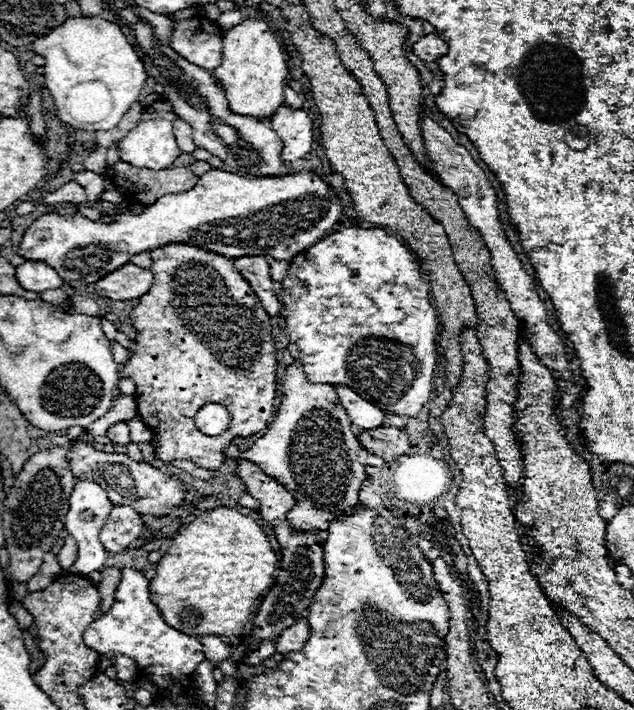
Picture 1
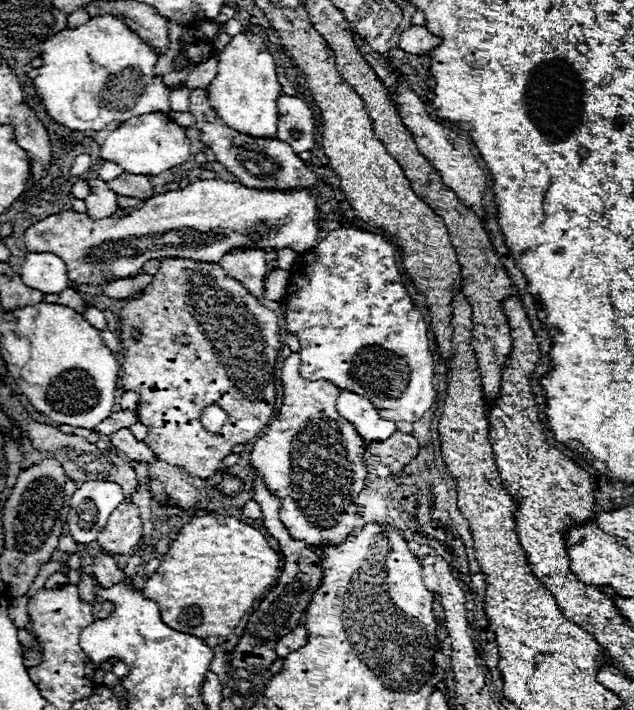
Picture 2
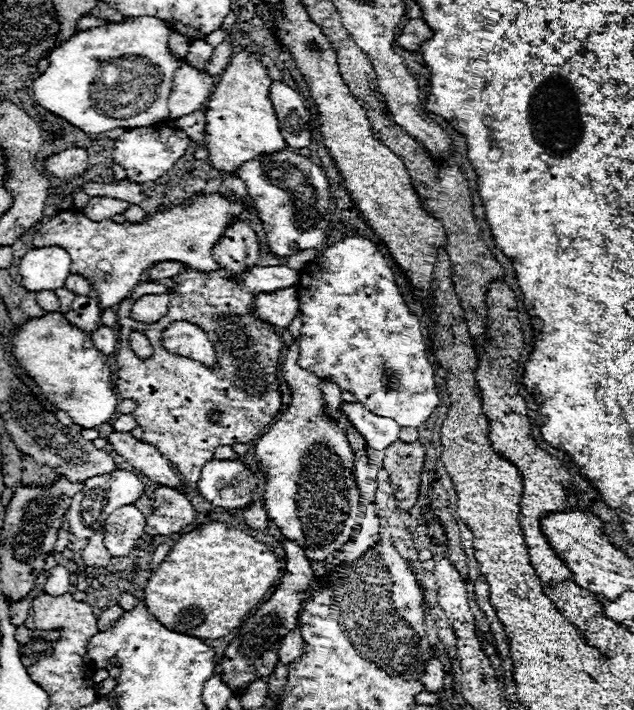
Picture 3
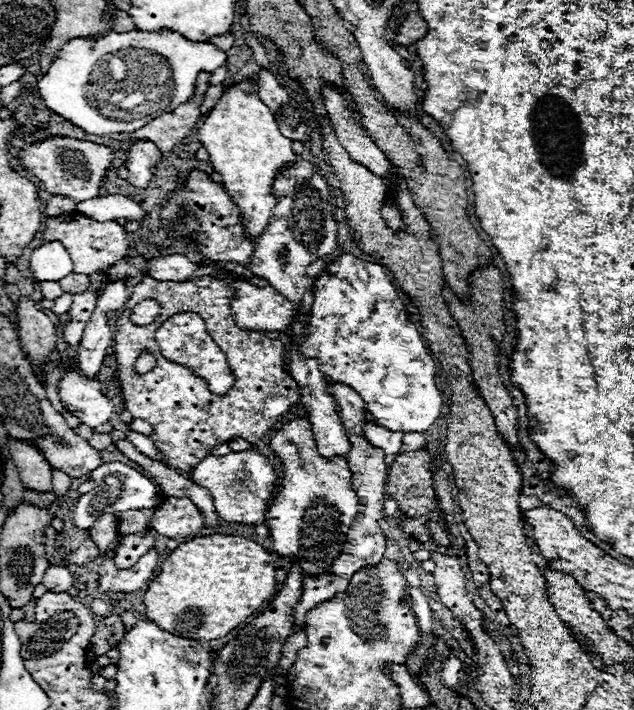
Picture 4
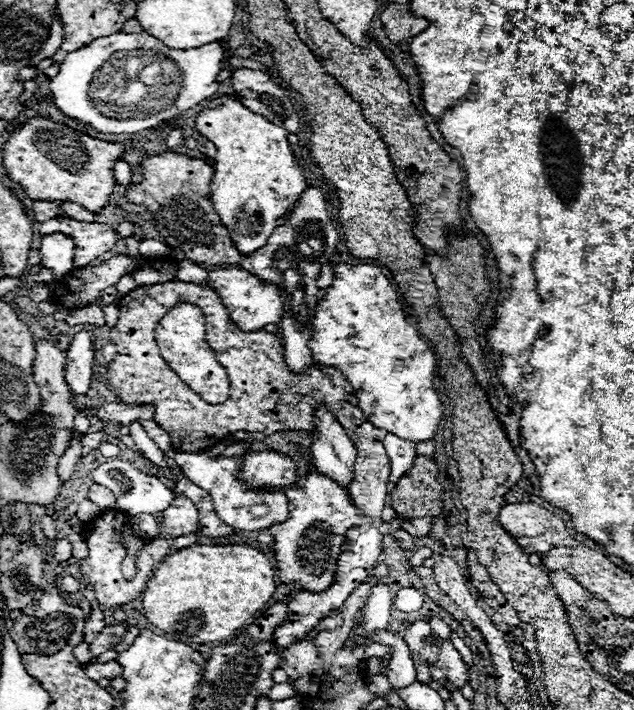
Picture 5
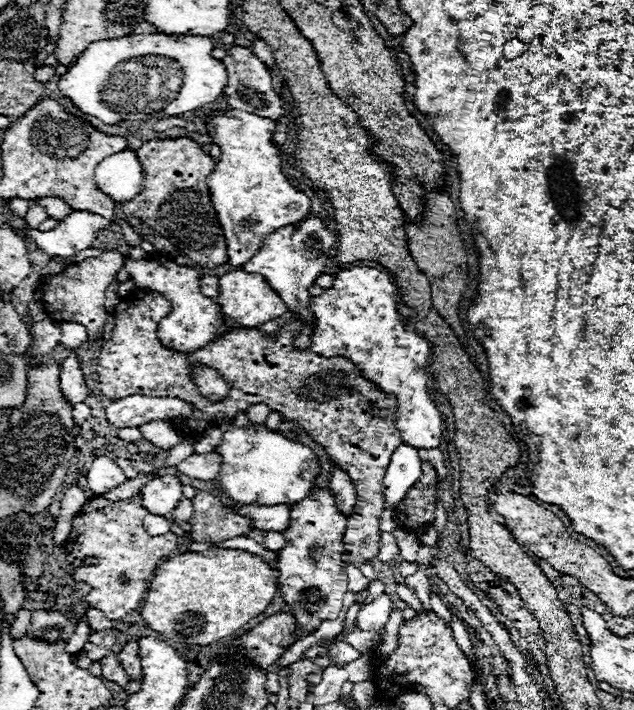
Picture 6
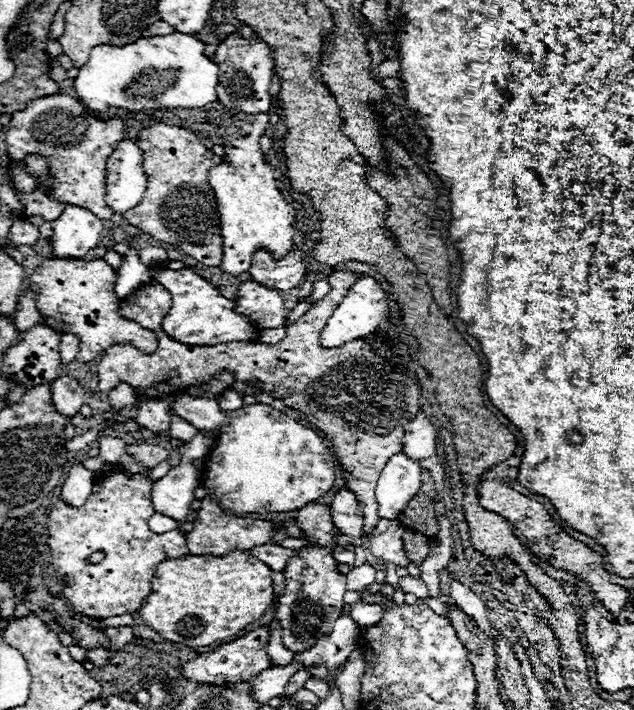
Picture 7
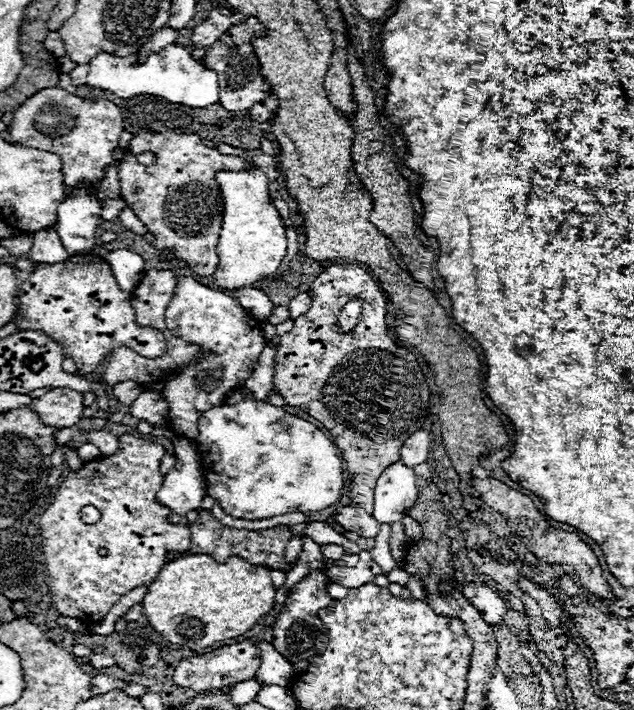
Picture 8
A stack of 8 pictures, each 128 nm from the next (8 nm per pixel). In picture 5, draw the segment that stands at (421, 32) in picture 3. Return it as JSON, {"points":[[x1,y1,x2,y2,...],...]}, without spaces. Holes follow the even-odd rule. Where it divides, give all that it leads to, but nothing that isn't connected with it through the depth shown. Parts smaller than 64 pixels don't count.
{"points":[[391,3,382,14,380,20,384,24,386,36,390,40,410,40,422,30,426,30,428,20,416,18,408,6,404,4]]}

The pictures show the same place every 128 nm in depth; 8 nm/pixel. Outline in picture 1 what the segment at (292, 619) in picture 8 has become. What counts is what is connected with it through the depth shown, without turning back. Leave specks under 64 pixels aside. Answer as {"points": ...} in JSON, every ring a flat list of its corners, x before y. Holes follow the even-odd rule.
{"points":[[296,360,286,368,282,404,268,432,258,438,242,458,258,464,268,476,278,478,294,494,298,504,290,510,290,522,298,530,326,530,338,516,350,514,358,504,358,490,366,478,360,464,360,442,348,414,338,402,332,384,312,384]]}

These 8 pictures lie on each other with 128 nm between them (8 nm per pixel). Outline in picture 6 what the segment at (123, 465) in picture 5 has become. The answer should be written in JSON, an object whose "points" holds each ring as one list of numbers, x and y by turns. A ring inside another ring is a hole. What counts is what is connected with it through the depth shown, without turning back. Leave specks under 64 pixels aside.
{"points":[[98,456,88,472,88,484,96,494,102,494,110,488,120,486,122,482,126,482,126,476,122,474,120,466,116,462,112,462,106,456],[162,476,156,480,150,480,140,488,140,500,142,508,146,508,150,514,168,516,178,500,182,500,182,484,174,476]]}

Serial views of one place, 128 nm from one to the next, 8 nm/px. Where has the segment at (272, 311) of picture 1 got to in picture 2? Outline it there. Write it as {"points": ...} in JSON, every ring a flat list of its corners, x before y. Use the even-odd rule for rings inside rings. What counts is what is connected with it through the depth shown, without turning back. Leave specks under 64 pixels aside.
{"points":[[238,248,234,252,228,252,220,264,230,276,234,276,242,284,246,284,250,294,264,298,264,278,270,270,266,264,264,250]]}

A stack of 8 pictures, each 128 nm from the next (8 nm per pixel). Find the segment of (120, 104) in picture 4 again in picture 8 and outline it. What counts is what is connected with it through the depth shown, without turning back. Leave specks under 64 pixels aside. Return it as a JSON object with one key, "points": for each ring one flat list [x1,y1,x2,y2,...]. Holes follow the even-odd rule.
{"points":[[176,42,168,44,160,52,150,54,142,64,138,64,138,52,132,52,124,58,108,52,98,52,94,60,88,62,88,66,90,72,86,86,90,90,106,90,124,100,150,94,188,108,208,108,212,104,218,104,218,74,214,70,208,70,202,62,194,60,192,50]]}

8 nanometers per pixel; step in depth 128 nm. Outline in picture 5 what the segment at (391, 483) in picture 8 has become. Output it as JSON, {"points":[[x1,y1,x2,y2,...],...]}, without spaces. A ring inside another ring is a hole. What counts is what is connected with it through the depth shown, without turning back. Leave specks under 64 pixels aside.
{"points":[[386,434,382,444,384,444,384,448,388,452,388,458,390,458,390,464,392,464,392,474,390,474,392,484,390,486,394,486,398,482,398,478,408,472,408,468,412,466,414,458,416,458,414,442,402,440,394,434]]}

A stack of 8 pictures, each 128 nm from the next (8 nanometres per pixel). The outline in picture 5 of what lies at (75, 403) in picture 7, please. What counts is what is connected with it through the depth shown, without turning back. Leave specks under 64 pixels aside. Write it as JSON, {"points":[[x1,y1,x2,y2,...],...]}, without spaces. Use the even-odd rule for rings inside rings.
{"points":[[82,330,74,336,70,350,66,352,64,362,64,378,72,390,72,394,86,394,92,380,94,366,94,332]]}

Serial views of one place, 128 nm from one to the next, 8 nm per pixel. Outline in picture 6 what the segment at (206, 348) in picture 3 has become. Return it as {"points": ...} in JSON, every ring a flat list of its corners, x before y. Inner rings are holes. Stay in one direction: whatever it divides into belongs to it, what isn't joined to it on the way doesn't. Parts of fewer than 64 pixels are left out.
{"points":[[164,256,152,258,152,260,126,258,124,268,128,270,136,286,156,290,172,302,172,312,166,318,162,318,158,324,158,340,162,340,166,348,182,354,192,354,202,346,206,346,208,342,212,342,212,338,226,328,226,320,220,306,212,298,206,298,200,294,198,272,194,268,180,266,174,260],[201,364,194,365,191,369,191,377,201,391,201,395,209,396,206,398,212,402,220,401,228,396,230,386,215,369]]}

